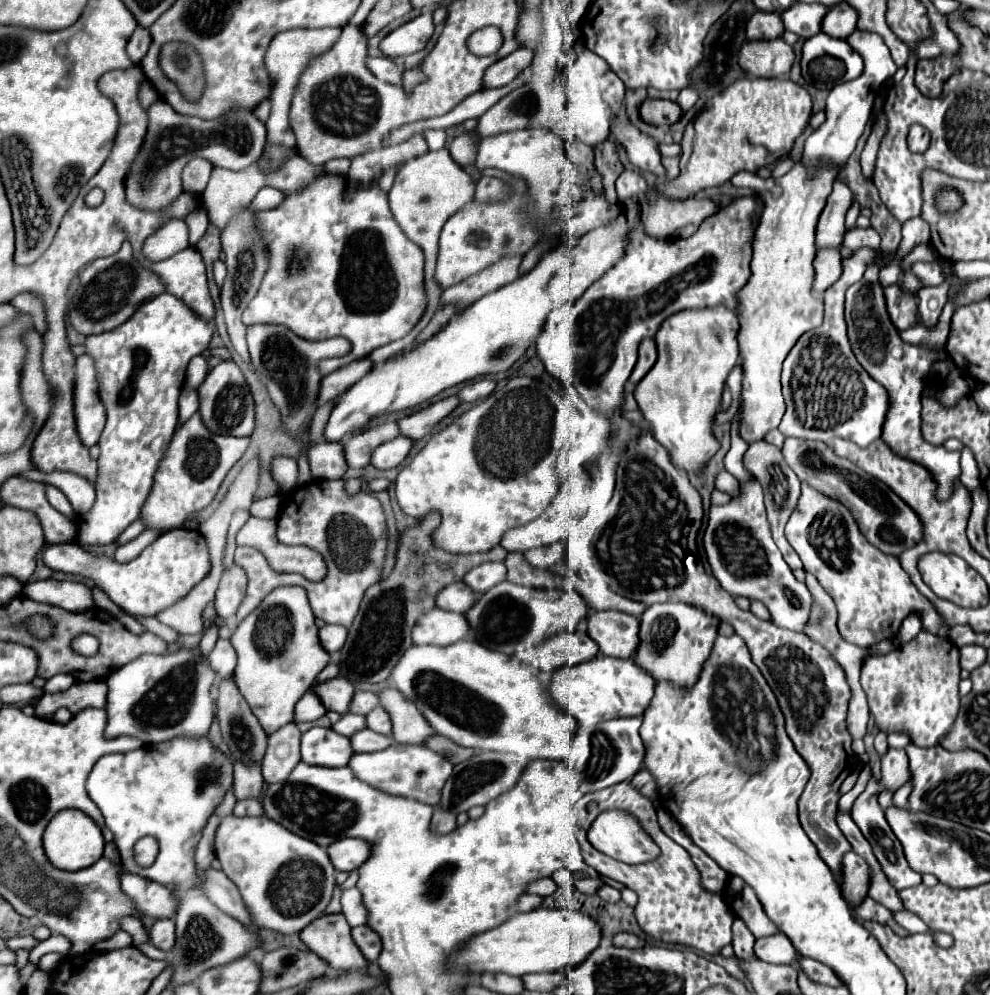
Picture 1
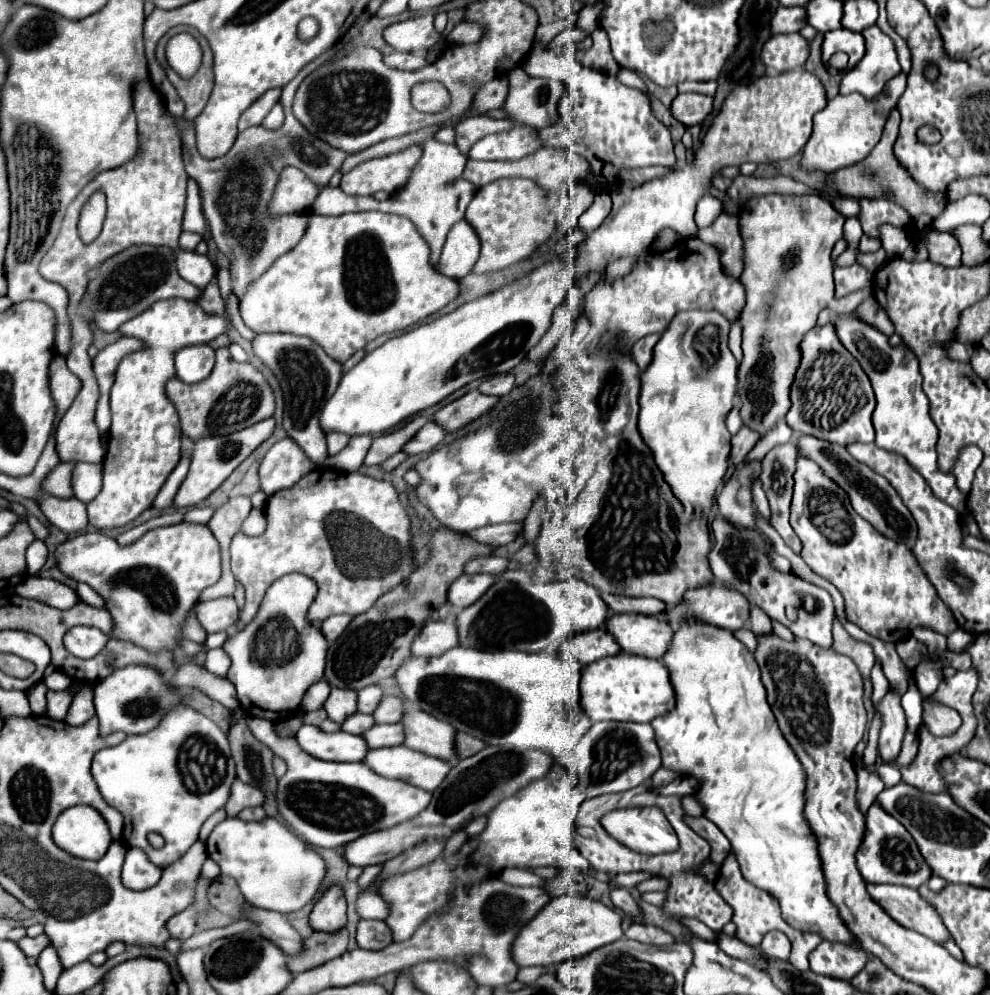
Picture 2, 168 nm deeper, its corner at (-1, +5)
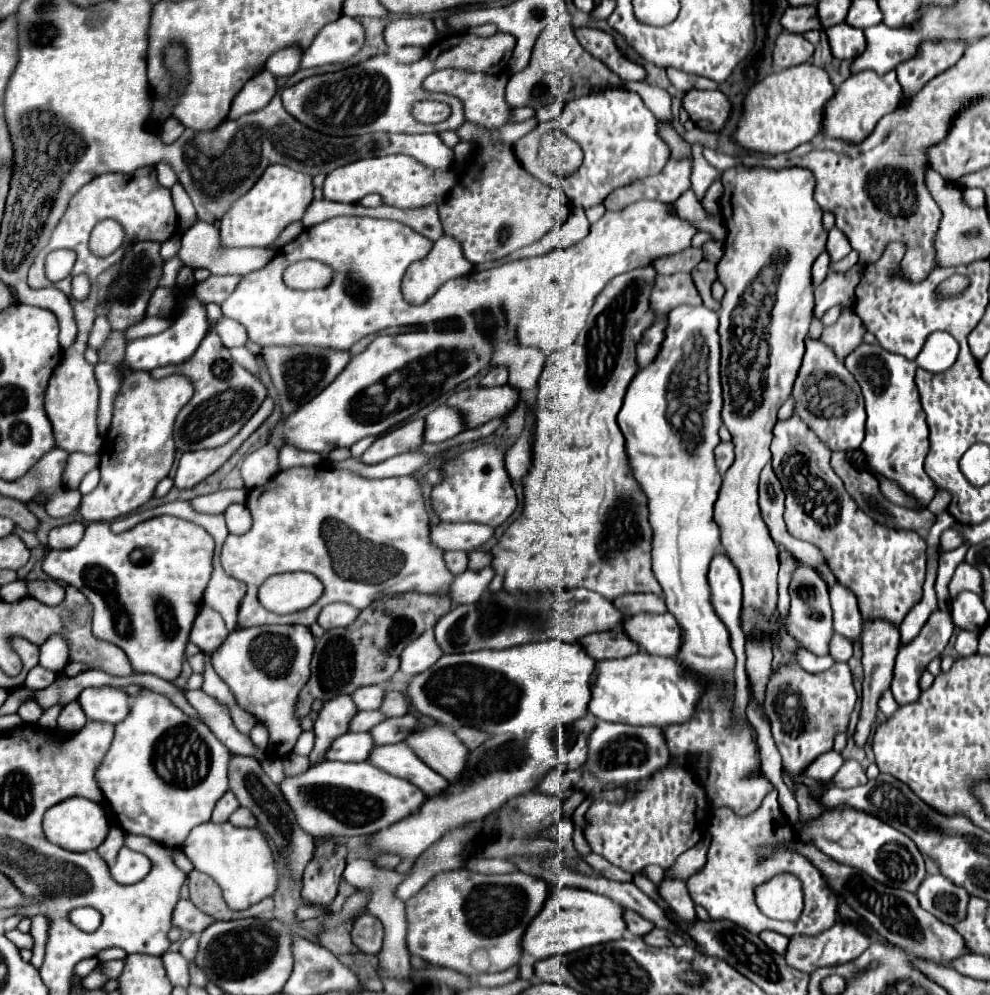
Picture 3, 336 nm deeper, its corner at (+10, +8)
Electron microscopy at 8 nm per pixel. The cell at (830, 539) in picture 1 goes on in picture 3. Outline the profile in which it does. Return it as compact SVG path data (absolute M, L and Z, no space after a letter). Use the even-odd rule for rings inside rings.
M793 414L787 420L779 420L775 424L775 434L771 442L771 466L777 478L783 484L785 490L785 522L789 534L795 538L807 540L823 550L825 562L833 570L835 578L851 586L851 590L857 594L859 610L863 612L863 618L885 618L893 622L895 626L901 624L905 614L911 610L913 604L917 604L923 596L923 582L927 572L927 544L925 540L913 532L913 530L891 530L879 522L875 522L871 516L867 516L857 502L847 494L841 478L833 472L829 458L831 450L827 444L823 444L817 434L803 422L799 414Z

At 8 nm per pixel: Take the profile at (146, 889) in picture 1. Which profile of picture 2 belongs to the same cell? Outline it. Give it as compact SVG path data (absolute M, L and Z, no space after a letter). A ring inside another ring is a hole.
M128 849L122 867L122 883L128 889L148 889L154 887L162 877L162 871L144 857L140 849Z

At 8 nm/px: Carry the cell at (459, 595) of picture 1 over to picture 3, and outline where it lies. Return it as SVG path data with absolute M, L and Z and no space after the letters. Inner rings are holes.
M491 568L465 570L463 574L455 576L453 586L451 586L451 598L457 604L473 604L473 602L477 602L483 596L483 592L487 590L493 576L495 576L495 572Z

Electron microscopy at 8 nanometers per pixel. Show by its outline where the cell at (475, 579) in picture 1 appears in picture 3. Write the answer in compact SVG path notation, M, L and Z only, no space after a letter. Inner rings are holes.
M445 552L445 554L443 554L443 560L445 560L445 566L447 566L455 576L461 574L461 572L465 572L465 570L467 570L467 562L469 562L469 558L467 558L465 552Z

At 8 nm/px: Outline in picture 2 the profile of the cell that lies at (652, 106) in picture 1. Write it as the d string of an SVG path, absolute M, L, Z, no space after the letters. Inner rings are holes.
M698 93L678 95L670 105L672 115L684 125L702 123L704 117L710 113L710 109L712 109L712 97L698 95Z

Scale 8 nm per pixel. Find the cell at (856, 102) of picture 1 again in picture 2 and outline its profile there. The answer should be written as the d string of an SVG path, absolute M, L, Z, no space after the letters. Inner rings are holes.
M876 25L864 29L862 35L866 39L866 55L856 65L856 69L844 75L840 93L860 93L866 99L874 99L882 91L884 83L900 71L900 63L896 59L892 39L884 35Z

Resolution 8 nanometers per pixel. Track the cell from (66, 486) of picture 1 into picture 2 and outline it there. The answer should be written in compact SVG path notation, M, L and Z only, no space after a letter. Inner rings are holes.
M76 463L72 469L74 497L82 503L90 503L102 489L102 465Z

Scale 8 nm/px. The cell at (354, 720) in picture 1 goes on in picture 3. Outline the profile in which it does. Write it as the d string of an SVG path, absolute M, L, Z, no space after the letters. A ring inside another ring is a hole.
M379 710L373 712L357 712L357 716L351 722L351 728L363 728L363 730L353 730L353 732L369 732L373 726L383 722L387 716Z

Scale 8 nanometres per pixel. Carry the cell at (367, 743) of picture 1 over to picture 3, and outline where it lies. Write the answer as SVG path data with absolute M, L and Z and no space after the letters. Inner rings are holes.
M405 714L399 718L387 718L385 722L377 724L371 734L375 744L397 744L403 742L415 728L419 720L415 714Z

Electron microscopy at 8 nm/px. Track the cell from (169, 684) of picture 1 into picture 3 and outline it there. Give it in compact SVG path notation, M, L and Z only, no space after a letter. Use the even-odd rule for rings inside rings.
M111 686L85 688L77 700L87 720L117 724L121 722L121 718L125 718L125 714L129 714L127 694L123 688L111 688Z

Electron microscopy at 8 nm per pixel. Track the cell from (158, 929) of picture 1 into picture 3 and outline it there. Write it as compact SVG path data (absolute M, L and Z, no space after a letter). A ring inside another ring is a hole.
M179 900L177 906L175 906L175 912L173 912L173 924L179 926L181 930L187 930L187 932L193 932L193 934L199 934L203 932L207 926L211 926L215 920L207 914L203 914L191 900Z

